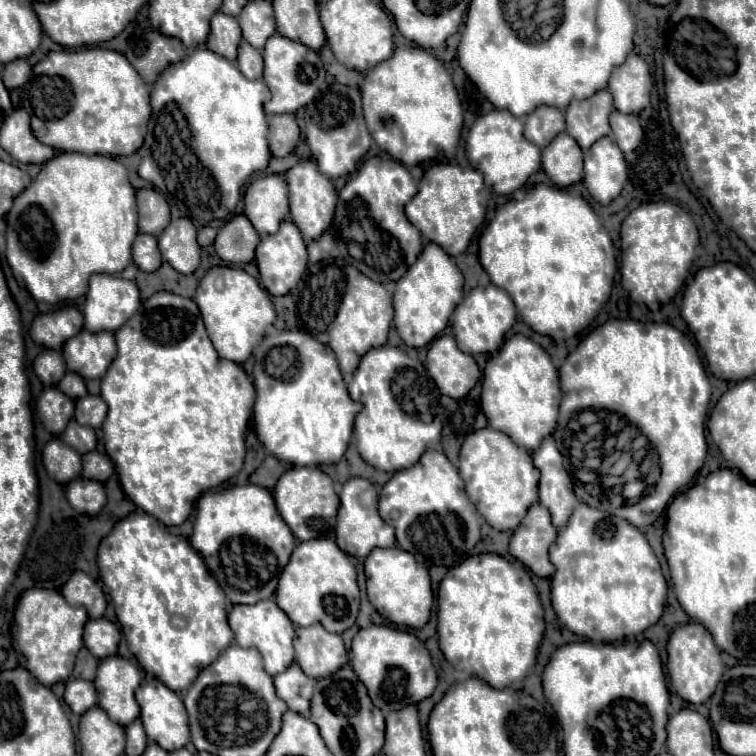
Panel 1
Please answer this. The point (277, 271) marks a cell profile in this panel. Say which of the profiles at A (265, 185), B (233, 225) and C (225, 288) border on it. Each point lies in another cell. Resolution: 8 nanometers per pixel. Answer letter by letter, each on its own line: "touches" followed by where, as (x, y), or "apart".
A: touches (276, 231)
B: touches (255, 249)
C: touches (263, 287)

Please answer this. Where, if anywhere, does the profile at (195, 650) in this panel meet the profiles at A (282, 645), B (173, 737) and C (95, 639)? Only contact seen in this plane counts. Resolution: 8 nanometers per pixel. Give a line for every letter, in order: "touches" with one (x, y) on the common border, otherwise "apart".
A: touches (229, 626)
B: touches (165, 684)
C: touches (120, 629)

